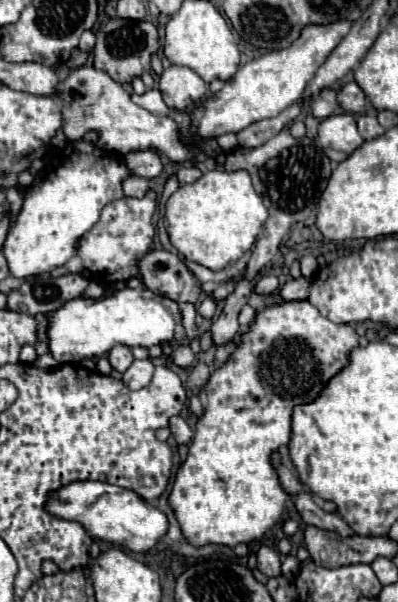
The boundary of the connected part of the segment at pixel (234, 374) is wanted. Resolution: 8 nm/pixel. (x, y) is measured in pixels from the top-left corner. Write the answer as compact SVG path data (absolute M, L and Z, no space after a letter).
M296 300L296 302L282 302L282 304L272 304L272 306L264 306L256 312L256 318L250 326L248 332L244 332L240 336L240 342L236 346L236 350L230 354L230 358L218 368L214 370L214 374L210 376L208 384L206 384L206 408L204 408L204 414L200 416L198 424L196 424L196 434L194 434L194 440L190 444L190 450L188 450L188 458L186 462L180 466L178 474L176 474L176 480L174 480L174 488L172 488L172 494L168 498L170 506L174 508L176 512L176 518L180 522L180 528L182 528L182 534L186 536L186 540L194 546L204 546L204 544L226 544L226 546L236 546L236 544L242 544L242 542L252 542L252 540L260 540L282 516L284 508L286 508L286 500L288 500L288 494L284 492L282 484L280 484L280 478L278 478L278 470L276 466L272 464L272 454L274 452L280 452L284 446L288 446L290 442L290 436L292 436L292 410L294 406L298 404L310 404L314 402L320 392L328 386L330 378L334 378L342 368L348 366L350 362L350 352L360 344L360 336L358 332L350 326L350 324L336 324L336 322L330 322L328 318L324 318L308 300Z

